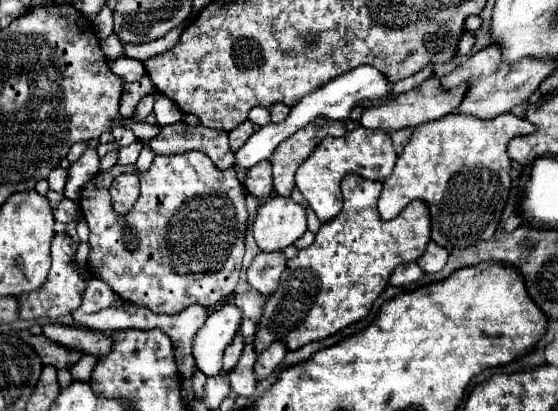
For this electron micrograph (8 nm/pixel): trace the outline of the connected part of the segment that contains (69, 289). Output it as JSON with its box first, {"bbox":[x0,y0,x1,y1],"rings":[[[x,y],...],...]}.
{"bbox":[16,233,86,321],"rings":[[[56,233],[54,235],[54,239],[52,239],[52,267],[50,267],[46,283],[40,289],[32,291],[32,293],[24,293],[24,295],[16,297],[20,319],[56,321],[58,317],[70,315],[74,309],[78,309],[80,297],[86,289],[86,279],[78,273],[76,251],[78,251],[78,245],[72,241],[70,235],[66,235],[66,233]]]}

